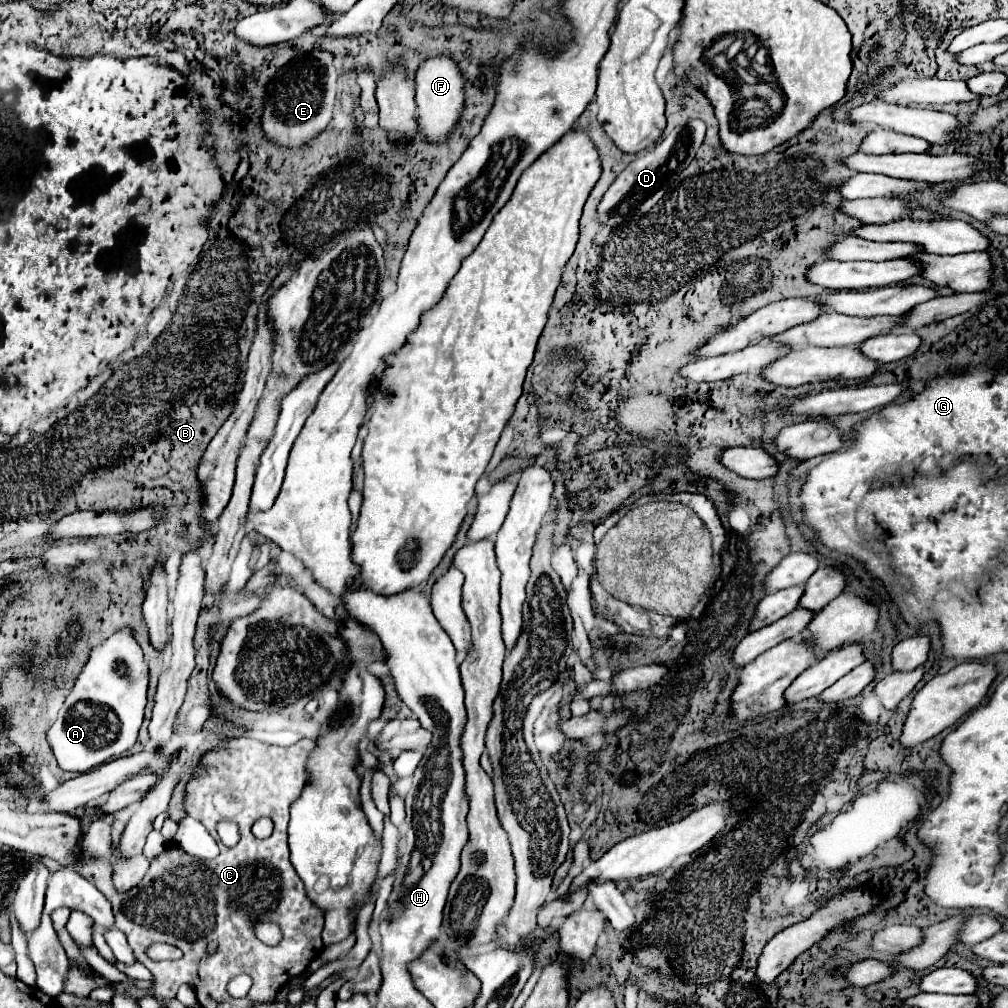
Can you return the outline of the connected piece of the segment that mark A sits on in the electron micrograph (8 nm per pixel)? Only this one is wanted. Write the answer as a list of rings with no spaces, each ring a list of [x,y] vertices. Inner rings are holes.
[[[130,627],[118,629],[96,651],[76,679],[58,719],[48,731],[48,743],[62,771],[86,773],[128,751],[142,727],[148,689],[148,663]]]

